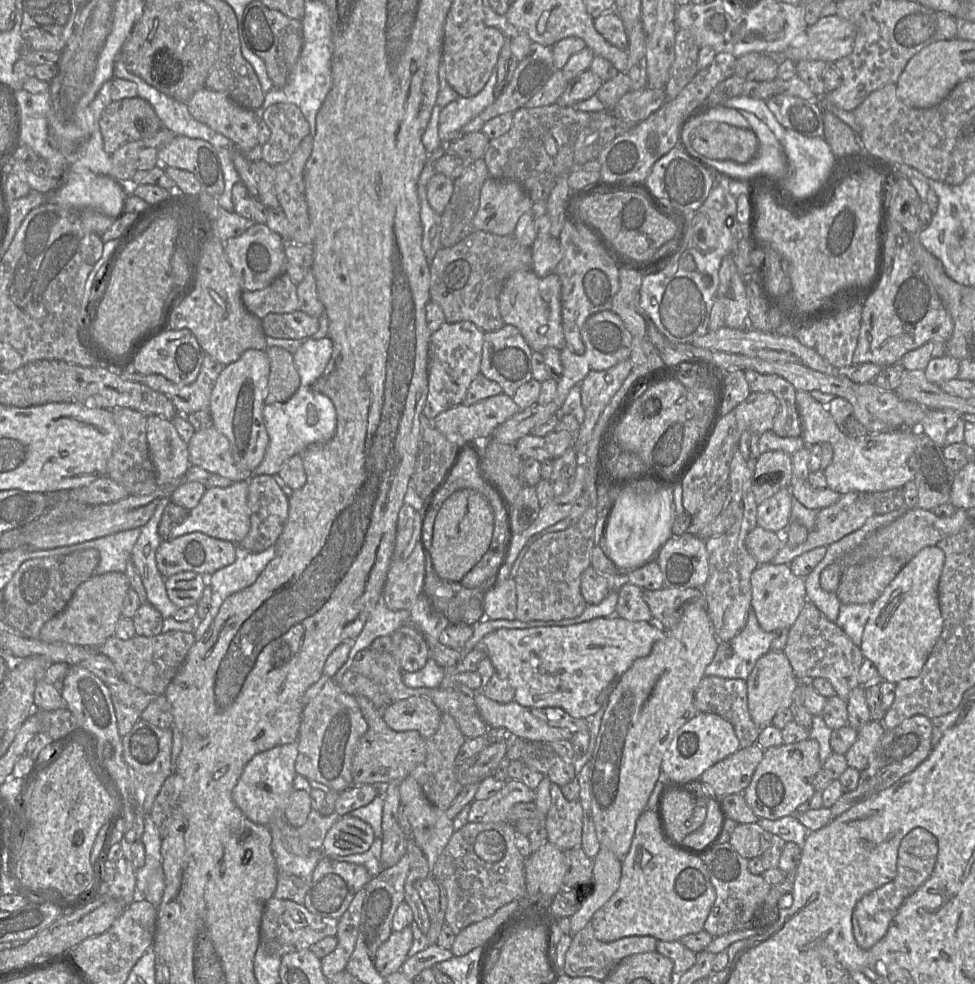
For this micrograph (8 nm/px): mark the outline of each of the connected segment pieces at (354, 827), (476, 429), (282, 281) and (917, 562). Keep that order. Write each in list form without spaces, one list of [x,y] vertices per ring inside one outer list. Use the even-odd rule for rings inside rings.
[[[346,814],[340,816],[327,832],[323,855],[348,856],[366,852],[375,840],[374,832],[363,820]]]
[[[501,393],[496,396],[486,398],[472,405],[463,403],[447,409],[437,415],[433,421],[436,428],[451,440],[482,440],[491,438],[493,431],[506,420],[518,413],[520,408],[513,400],[513,397]]]
[[[283,273],[261,290],[243,290],[242,302],[245,308],[259,319],[270,313],[290,313],[299,309],[297,284]]]
[[[937,545],[923,548],[902,568],[873,603],[859,648],[863,657],[873,662],[882,680],[897,684],[903,679],[918,676],[937,643],[943,629],[938,584],[944,561],[945,554]]]

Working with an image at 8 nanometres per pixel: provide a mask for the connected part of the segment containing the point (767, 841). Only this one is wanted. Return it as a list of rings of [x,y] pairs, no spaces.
[[[758,823],[738,824],[729,842],[742,857],[751,859],[770,848],[772,836]]]

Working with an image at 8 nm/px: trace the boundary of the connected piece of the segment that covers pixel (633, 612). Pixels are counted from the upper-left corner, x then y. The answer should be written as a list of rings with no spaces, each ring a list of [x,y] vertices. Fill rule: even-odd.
[[[625,575],[619,578],[617,615],[630,621],[653,621],[651,611],[643,597],[643,589],[624,578]]]

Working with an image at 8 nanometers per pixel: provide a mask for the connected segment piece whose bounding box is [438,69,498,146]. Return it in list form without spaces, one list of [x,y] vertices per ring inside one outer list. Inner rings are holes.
[[[495,69],[485,87],[477,95],[469,98],[458,97],[458,99],[442,108],[438,134],[443,146],[454,140],[453,133],[460,131],[464,125],[495,101],[494,87],[497,76],[497,69]]]

